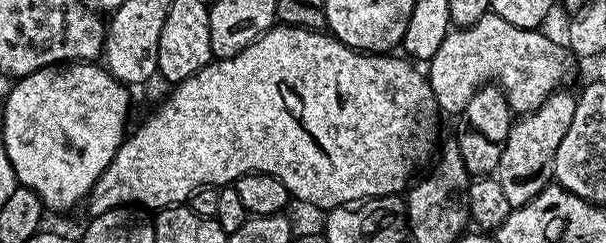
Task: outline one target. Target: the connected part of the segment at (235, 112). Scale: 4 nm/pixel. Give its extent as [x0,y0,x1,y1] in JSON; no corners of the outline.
[84,23,440,218]

